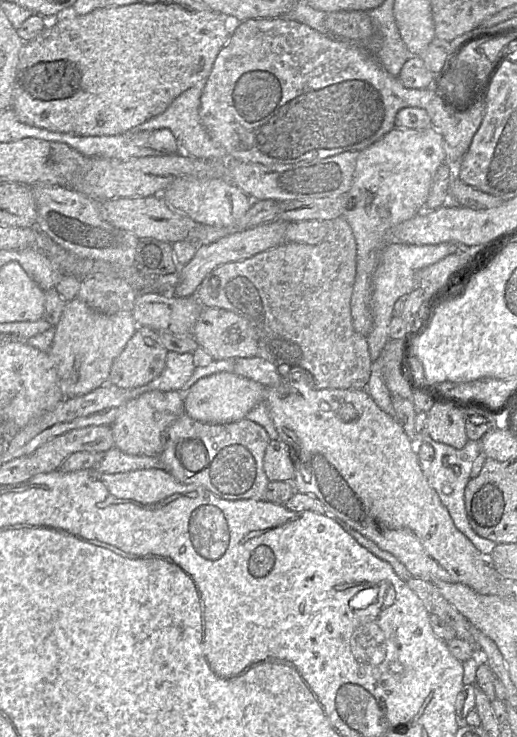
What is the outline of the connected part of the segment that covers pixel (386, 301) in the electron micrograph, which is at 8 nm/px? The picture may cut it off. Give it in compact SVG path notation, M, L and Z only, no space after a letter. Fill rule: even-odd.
M442 243L434 245L388 244L381 255L380 262L372 278L370 307L373 327L366 337L372 363L378 359L385 344L390 340L389 324L393 317L393 307L397 299L407 296L417 287L417 272L437 263L458 249L457 244Z

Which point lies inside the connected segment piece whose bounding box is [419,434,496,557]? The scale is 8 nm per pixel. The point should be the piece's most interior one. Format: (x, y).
(448, 473)

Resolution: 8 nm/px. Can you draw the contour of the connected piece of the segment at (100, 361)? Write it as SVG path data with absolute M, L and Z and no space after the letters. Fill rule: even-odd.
M79 299L66 303L49 355L52 358L65 399L86 395L109 383L114 360L121 354L138 326L131 313L107 315Z

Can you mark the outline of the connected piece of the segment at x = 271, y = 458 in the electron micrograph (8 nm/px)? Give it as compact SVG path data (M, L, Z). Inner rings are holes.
M283 441L269 442L264 455L264 471L269 481L293 481L295 468Z

